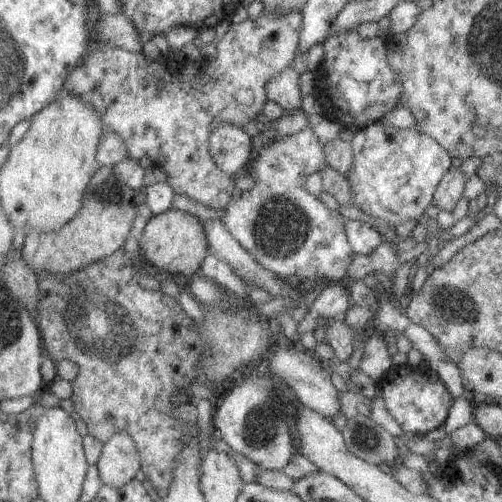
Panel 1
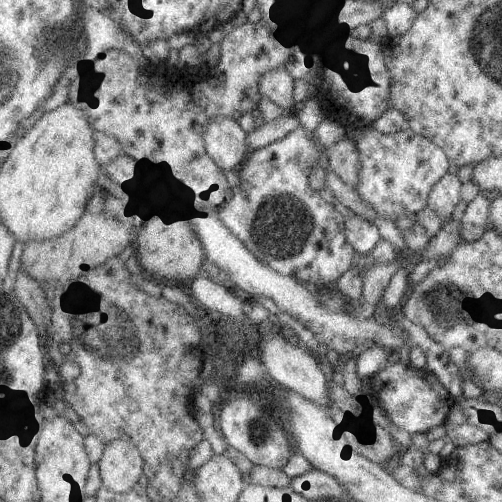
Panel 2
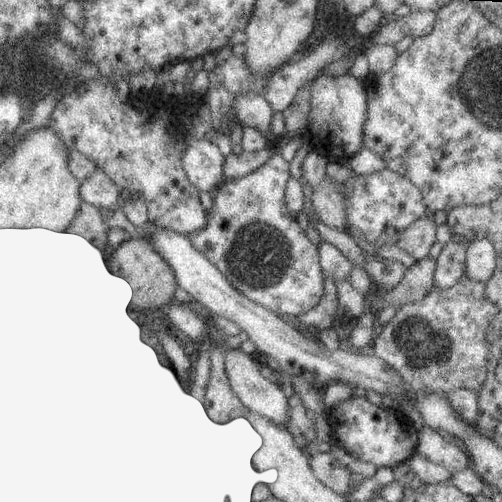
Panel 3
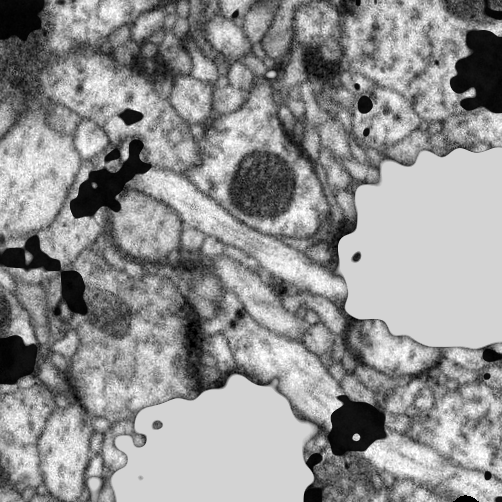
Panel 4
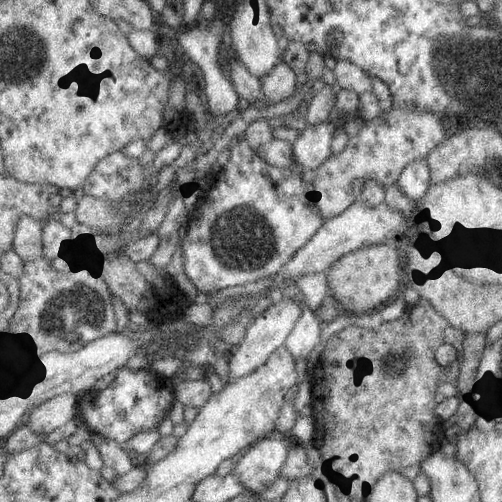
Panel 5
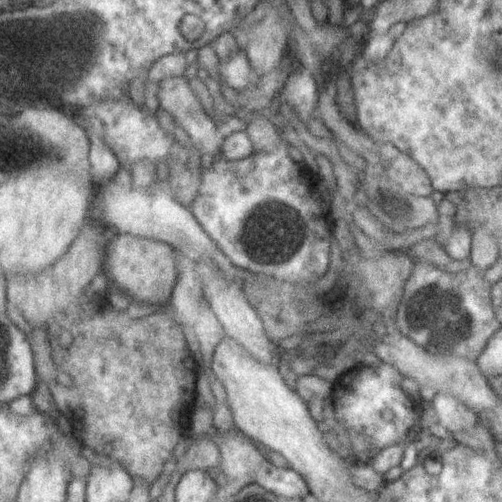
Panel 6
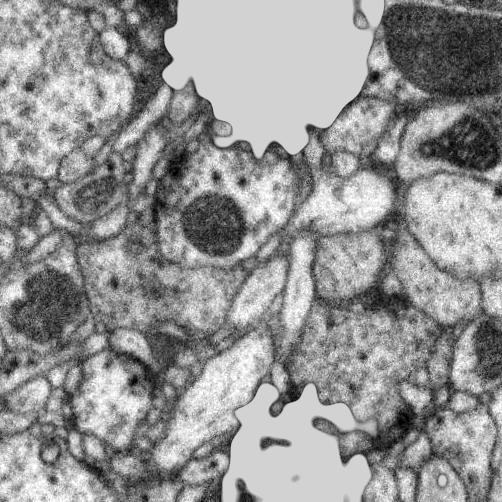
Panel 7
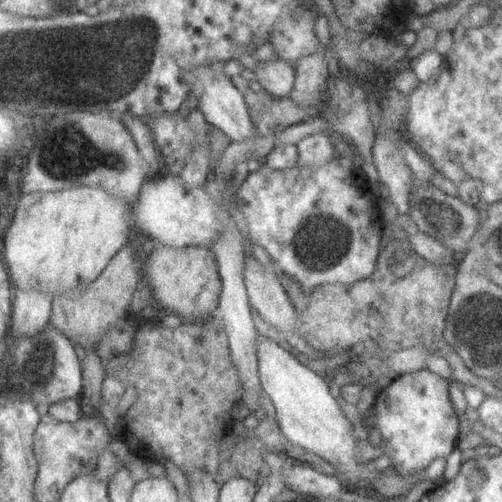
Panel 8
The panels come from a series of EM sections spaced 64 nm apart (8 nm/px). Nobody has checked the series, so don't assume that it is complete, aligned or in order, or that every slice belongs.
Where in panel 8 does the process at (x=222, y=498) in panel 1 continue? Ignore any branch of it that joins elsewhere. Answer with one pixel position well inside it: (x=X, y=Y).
(x=235, y=497)

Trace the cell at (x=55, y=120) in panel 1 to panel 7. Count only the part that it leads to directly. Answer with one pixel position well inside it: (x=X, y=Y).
(x=468, y=228)

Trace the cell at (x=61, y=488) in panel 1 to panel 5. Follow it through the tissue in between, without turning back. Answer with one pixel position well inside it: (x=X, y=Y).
(x=453, y=492)

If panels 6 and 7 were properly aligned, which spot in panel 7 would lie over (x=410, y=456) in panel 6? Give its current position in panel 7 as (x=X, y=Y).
(x=73, y=444)

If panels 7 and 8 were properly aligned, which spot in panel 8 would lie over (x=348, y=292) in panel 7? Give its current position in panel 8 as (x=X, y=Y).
(x=184, y=305)

